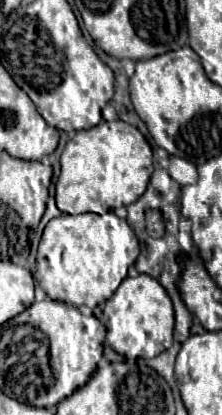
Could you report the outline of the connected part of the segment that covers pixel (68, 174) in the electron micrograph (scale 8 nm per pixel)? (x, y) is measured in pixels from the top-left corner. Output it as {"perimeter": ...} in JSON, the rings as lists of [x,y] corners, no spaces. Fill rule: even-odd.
{"perimeter":[[[101,120],[89,130],[79,130],[67,142],[61,154],[61,174],[55,184],[57,208],[65,214],[105,214],[113,208],[129,206],[145,192],[151,174],[151,146],[143,134],[123,120]]]}

